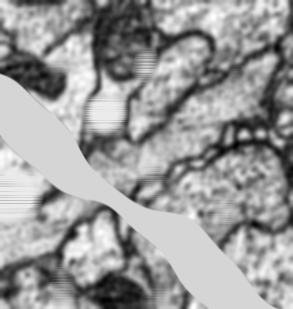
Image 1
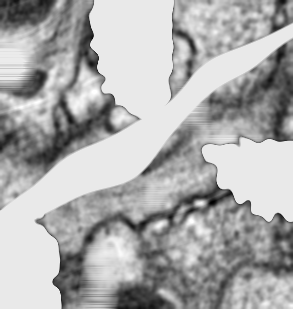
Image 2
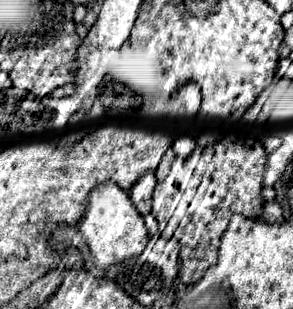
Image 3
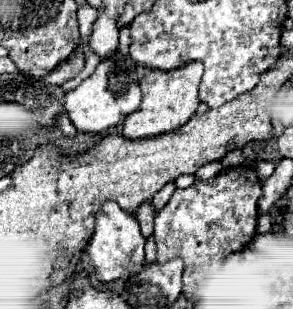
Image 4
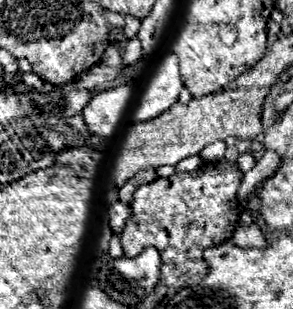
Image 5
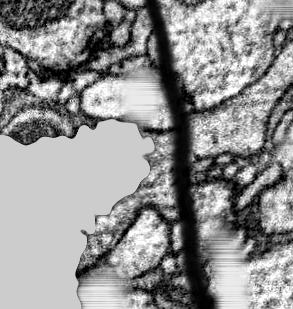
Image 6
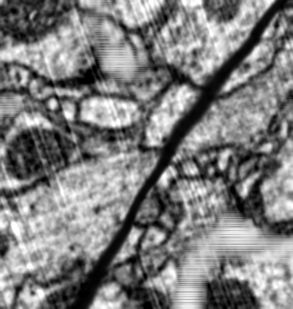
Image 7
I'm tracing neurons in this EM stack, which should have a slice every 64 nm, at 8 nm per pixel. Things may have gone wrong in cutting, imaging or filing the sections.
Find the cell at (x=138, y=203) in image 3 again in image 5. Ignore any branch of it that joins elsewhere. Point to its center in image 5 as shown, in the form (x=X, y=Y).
(x=120, y=213)

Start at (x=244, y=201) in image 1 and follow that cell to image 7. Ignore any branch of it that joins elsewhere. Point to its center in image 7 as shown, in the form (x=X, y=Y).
(x=209, y=211)

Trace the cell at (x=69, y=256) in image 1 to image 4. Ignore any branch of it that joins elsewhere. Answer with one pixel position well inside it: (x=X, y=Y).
(x=118, y=249)

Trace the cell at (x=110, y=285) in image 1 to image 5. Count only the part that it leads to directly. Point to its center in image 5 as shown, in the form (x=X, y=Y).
(x=129, y=281)

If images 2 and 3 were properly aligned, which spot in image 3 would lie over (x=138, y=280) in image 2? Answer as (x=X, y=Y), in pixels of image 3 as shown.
(x=127, y=246)

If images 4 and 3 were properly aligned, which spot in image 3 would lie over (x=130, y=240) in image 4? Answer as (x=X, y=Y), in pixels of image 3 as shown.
(x=130, y=225)

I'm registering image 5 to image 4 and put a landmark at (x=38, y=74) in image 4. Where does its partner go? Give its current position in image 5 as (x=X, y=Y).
(x=55, y=82)

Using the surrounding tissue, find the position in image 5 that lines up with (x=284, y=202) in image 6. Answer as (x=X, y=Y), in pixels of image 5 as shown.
(x=279, y=193)

